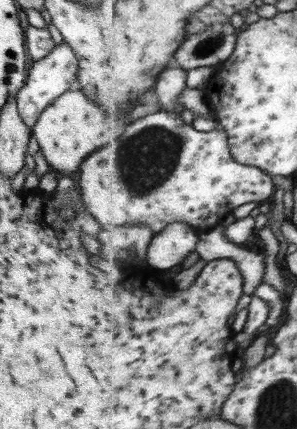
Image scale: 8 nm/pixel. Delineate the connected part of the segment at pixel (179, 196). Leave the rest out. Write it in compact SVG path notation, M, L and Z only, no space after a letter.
M152 108L141 113L126 127L119 142L111 141L93 151L78 167L77 188L85 211L89 212L102 229L125 224L148 225L158 234L170 223L185 222L202 231L221 225L222 219L232 214L245 203L261 204L274 195L277 181L271 179L263 169L238 163L231 154L228 134L218 130L198 131L188 124L179 112L168 112Z

